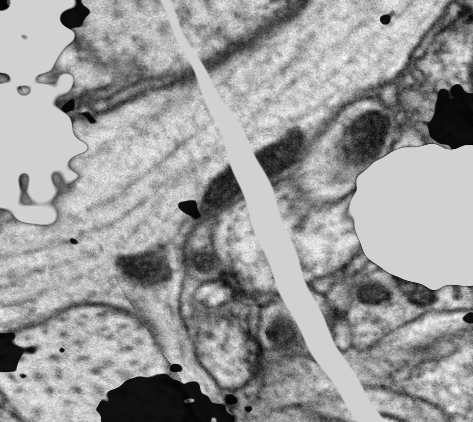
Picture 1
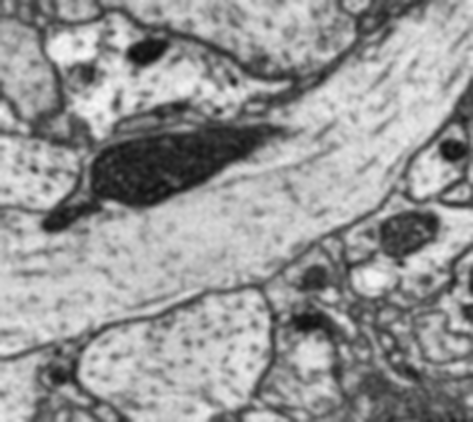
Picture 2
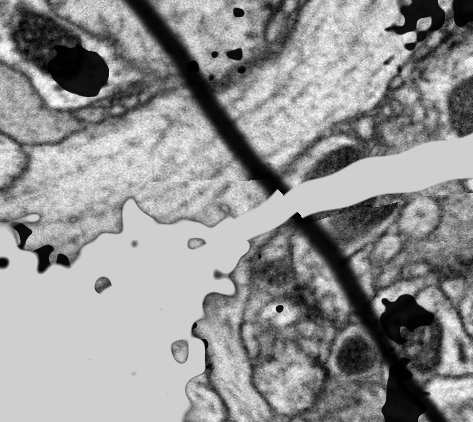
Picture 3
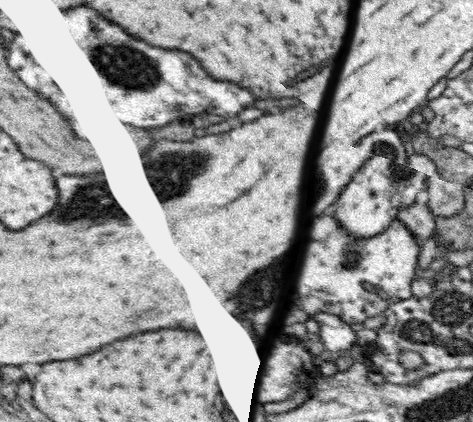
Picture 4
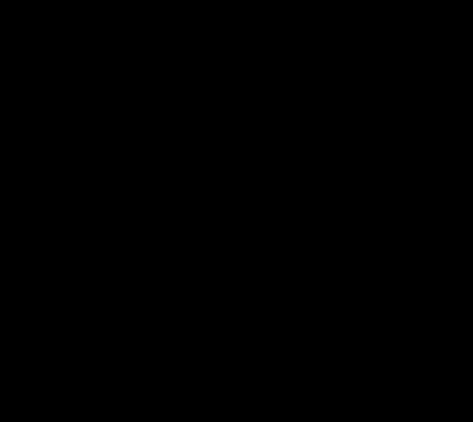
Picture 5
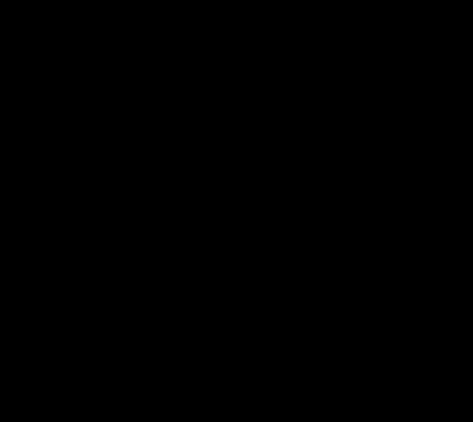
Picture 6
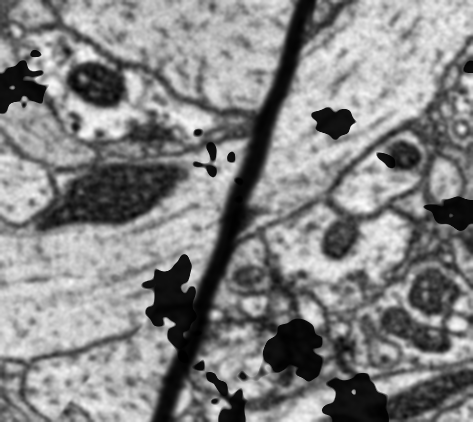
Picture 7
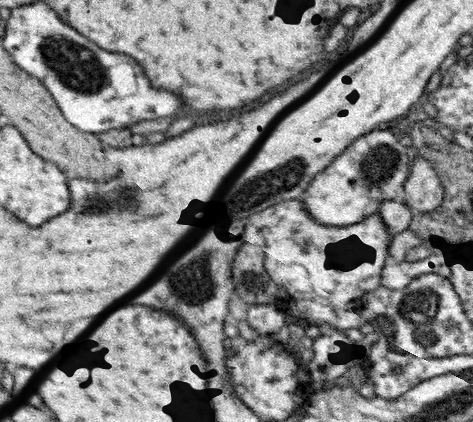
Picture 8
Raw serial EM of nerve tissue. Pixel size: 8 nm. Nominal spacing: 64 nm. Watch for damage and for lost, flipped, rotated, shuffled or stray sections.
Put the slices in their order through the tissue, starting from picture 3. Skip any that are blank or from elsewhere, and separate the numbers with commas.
3, 1, 8, 4, 7, 2

